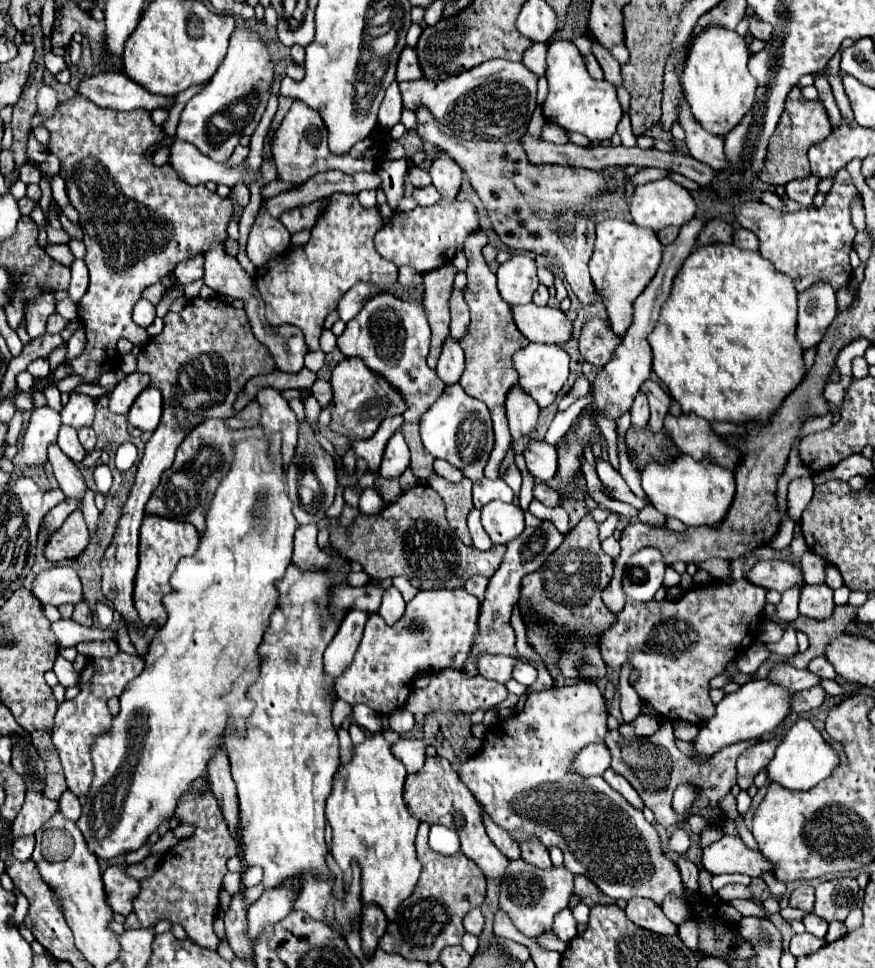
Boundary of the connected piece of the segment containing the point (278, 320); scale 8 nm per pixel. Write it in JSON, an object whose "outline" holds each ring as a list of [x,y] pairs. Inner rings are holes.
{"outline":[[[333,194],[329,198],[329,206],[323,210],[323,214],[317,218],[317,224],[311,230],[311,238],[303,246],[293,246],[287,252],[279,254],[277,258],[269,260],[265,266],[261,266],[255,274],[257,290],[267,306],[267,322],[271,326],[281,324],[293,324],[303,330],[305,342],[309,350],[319,350],[319,336],[323,330],[323,322],[331,310],[337,308],[341,296],[355,286],[357,282],[375,282],[377,286],[389,286],[393,280],[397,280],[397,266],[393,262],[385,260],[377,254],[373,246],[373,236],[377,230],[383,228],[383,218],[377,208],[363,208],[353,194]]]}

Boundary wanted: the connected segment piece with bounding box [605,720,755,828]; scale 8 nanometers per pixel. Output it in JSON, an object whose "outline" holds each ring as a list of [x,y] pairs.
{"outline":[[[665,720],[661,724],[661,730],[653,736],[653,740],[651,738],[639,738],[639,736],[623,738],[619,734],[619,730],[609,730],[607,736],[605,736],[605,746],[611,752],[611,768],[617,774],[621,774],[621,776],[625,776],[629,780],[629,784],[639,792],[645,806],[655,814],[655,820],[665,828],[669,824],[681,822],[677,818],[677,814],[673,812],[673,808],[671,808],[673,792],[681,782],[693,782],[703,790],[703,794],[697,800],[697,804],[693,806],[691,814],[699,814],[699,816],[707,818],[711,826],[721,828],[723,822],[725,822],[725,814],[719,808],[719,800],[735,786],[735,760],[739,758],[739,754],[749,744],[755,744],[755,740],[725,746],[723,750],[719,750],[715,754],[715,758],[711,762],[697,762],[697,760],[685,756],[677,748],[675,736],[673,736],[673,726],[671,726],[669,720]]]}

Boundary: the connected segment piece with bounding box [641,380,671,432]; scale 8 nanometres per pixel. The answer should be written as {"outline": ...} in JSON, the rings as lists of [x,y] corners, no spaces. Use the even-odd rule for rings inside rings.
{"outline":[[[645,380],[645,382],[641,384],[641,392],[645,392],[645,396],[647,396],[647,400],[649,400],[649,408],[651,408],[649,428],[651,428],[651,432],[663,430],[663,426],[661,426],[661,414],[667,414],[671,398],[669,398],[667,392],[665,392],[657,382],[653,382],[653,380]]]}

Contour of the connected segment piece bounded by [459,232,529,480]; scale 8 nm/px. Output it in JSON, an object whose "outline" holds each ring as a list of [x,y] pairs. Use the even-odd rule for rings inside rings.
{"outline":[[[473,234],[469,242],[465,242],[465,256],[469,260],[469,268],[465,270],[467,274],[467,286],[463,288],[463,298],[471,308],[471,324],[469,324],[469,334],[459,340],[461,348],[465,350],[465,372],[459,380],[461,388],[487,404],[491,418],[493,418],[493,430],[495,430],[495,448],[493,454],[489,456],[489,462],[485,466],[485,478],[497,480],[499,478],[499,464],[505,456],[505,452],[511,446],[511,434],[507,428],[507,416],[505,416],[505,400],[509,390],[517,384],[517,370],[513,366],[513,354],[529,344],[529,340],[517,330],[513,318],[511,318],[511,306],[501,298],[497,290],[497,278],[489,270],[481,248],[487,244],[487,236]]]}

